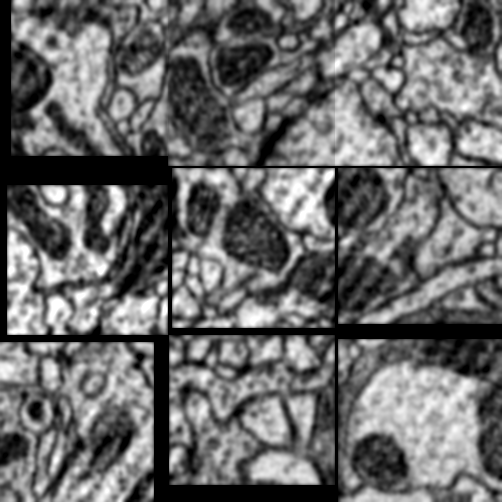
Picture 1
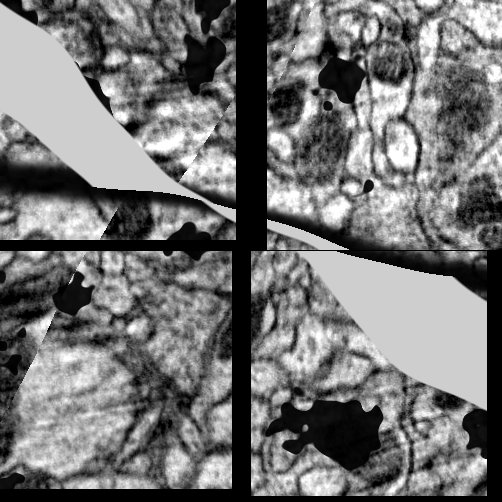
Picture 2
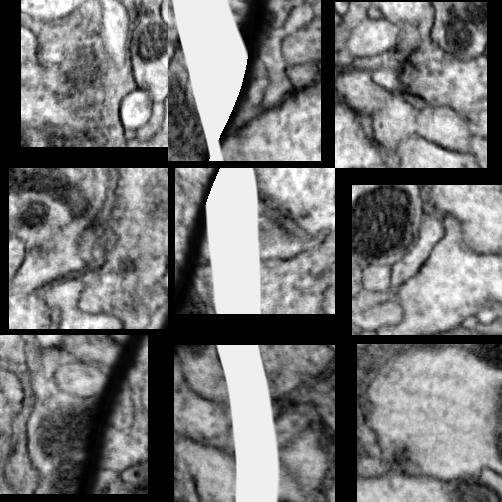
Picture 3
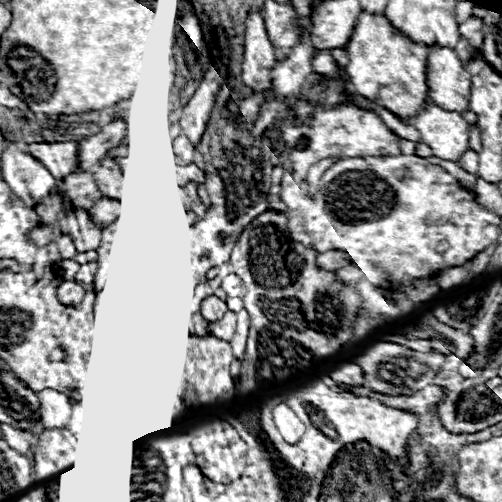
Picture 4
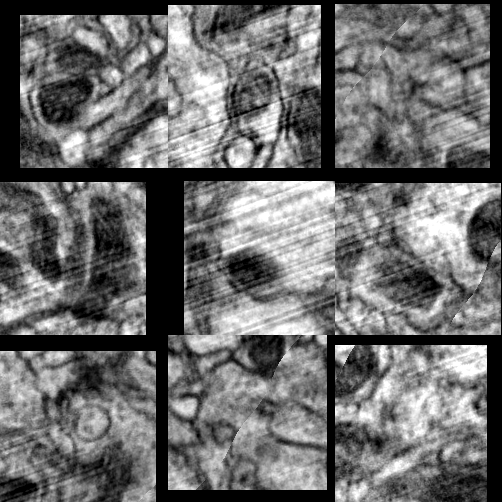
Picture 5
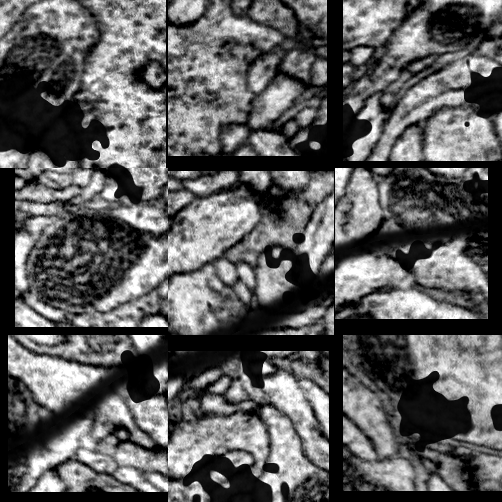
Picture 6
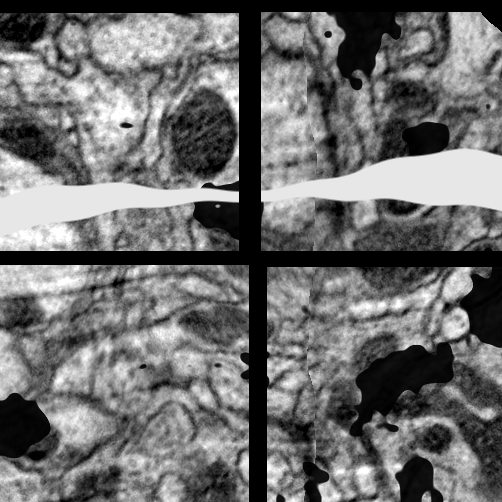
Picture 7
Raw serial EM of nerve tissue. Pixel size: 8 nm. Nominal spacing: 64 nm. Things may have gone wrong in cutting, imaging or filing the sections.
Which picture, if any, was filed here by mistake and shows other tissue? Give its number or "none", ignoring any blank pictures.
6

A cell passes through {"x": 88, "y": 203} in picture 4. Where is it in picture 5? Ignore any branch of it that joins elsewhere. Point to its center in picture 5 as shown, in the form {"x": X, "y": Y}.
{"x": 117, "y": 478}

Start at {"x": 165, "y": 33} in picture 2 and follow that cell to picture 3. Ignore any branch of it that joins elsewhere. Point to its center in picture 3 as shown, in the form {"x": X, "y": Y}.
{"x": 300, "y": 48}

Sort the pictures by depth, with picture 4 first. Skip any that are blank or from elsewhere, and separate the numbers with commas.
4, 1, 5, 7, 3, 2

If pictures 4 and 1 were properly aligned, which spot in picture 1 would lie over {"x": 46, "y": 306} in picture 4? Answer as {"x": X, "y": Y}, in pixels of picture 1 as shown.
{"x": 145, "y": 400}

